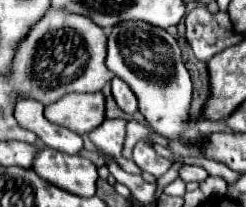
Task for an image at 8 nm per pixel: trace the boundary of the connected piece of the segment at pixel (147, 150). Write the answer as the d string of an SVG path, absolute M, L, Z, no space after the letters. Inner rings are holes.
M137 142L135 148L133 148L133 162L143 170L143 172L149 172L153 174L155 178L163 176L171 166L173 162L169 158L161 158L155 154L155 150L145 144L145 142Z

